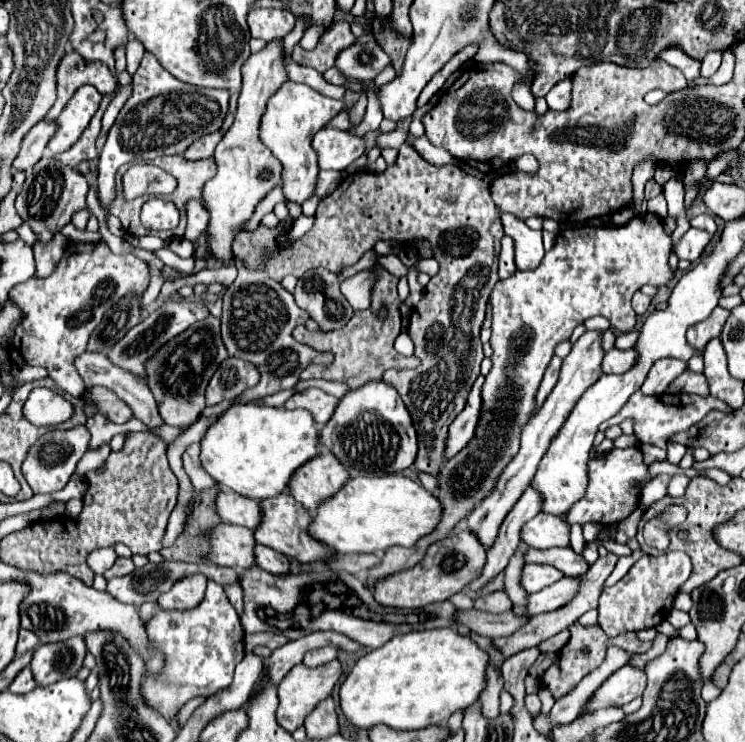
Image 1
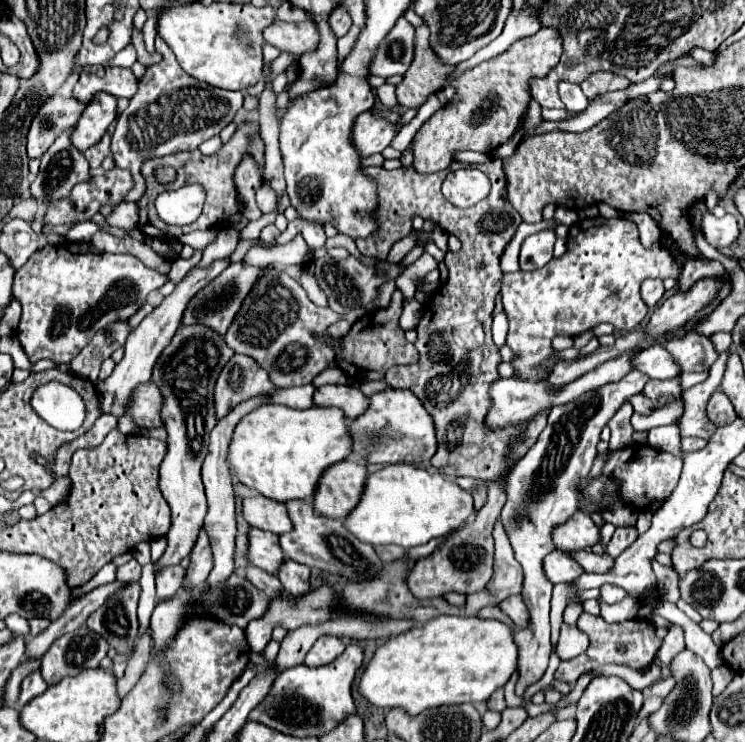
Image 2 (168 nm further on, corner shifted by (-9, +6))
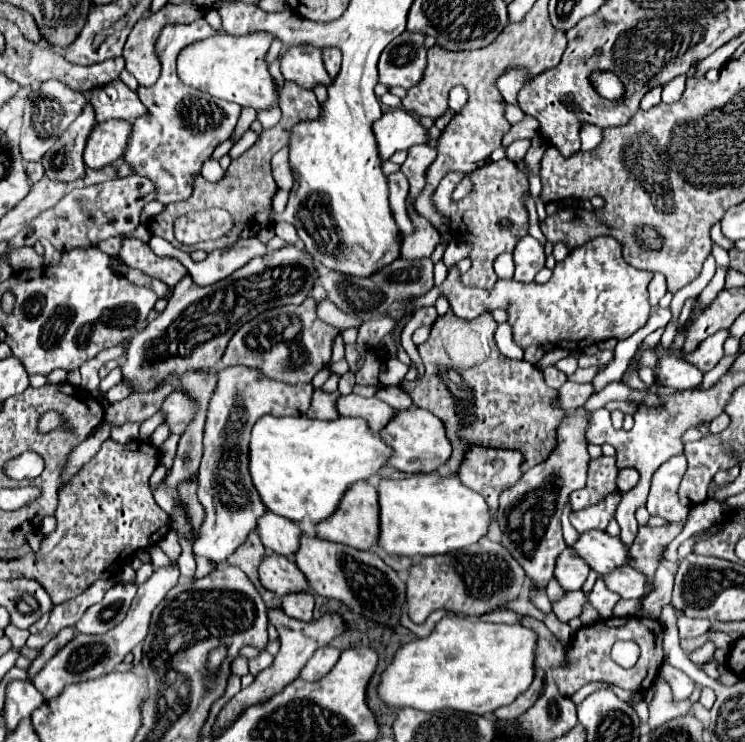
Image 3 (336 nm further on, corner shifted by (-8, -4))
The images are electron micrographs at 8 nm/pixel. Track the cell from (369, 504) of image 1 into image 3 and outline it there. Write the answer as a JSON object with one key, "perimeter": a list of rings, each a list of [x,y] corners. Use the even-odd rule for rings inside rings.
{"perimeter":[[[416,474],[410,478],[384,478],[378,484],[380,532],[378,548],[396,556],[436,556],[476,544],[492,524],[482,496],[466,488],[458,478]]]}

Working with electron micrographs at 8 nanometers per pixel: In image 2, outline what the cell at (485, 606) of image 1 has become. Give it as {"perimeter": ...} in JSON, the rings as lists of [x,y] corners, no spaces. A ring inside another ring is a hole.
{"perimeter":[[[509,596],[499,604],[499,608],[513,620],[517,628],[527,628],[529,626],[529,612],[527,606],[523,604],[521,596]]]}

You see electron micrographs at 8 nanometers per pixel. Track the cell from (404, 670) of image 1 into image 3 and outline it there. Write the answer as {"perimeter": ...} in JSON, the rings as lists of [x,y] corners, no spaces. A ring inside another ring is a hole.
{"perimeter":[[[446,616],[426,638],[404,644],[380,676],[378,696],[392,708],[436,712],[452,708],[492,714],[524,692],[534,678],[536,634],[520,624],[488,624],[476,618]]]}

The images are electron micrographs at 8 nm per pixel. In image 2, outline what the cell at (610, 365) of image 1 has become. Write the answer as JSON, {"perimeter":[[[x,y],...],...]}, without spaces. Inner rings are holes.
{"perimeter":[[[661,344],[643,350],[643,354],[639,354],[639,358],[635,358],[635,368],[655,380],[669,380],[669,378],[675,378],[681,374],[679,364],[673,360],[673,356]]]}

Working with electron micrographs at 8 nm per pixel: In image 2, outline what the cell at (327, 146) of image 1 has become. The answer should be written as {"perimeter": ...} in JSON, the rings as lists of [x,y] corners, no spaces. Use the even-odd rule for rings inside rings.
{"perimeter":[[[367,110],[359,114],[359,118],[355,120],[353,142],[355,142],[355,148],[361,152],[361,156],[367,158],[375,152],[383,152],[395,138],[395,134],[397,134],[397,128],[393,122],[387,122],[385,118]]]}

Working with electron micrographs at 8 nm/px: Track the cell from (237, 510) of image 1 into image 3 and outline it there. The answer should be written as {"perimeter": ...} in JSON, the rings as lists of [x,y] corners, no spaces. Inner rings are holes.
{"perimeter":[[[266,512],[262,518],[258,518],[256,532],[262,544],[276,554],[292,556],[298,550],[298,540],[300,540],[298,524],[274,512]]]}

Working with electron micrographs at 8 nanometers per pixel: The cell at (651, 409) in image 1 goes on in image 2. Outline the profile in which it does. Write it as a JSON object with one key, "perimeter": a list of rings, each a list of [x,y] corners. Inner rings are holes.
{"perimeter":[[[625,402],[615,416],[609,420],[609,428],[611,428],[611,442],[609,442],[609,450],[615,452],[619,448],[627,448],[633,444],[633,426],[629,426],[629,418],[631,418],[631,406]]]}

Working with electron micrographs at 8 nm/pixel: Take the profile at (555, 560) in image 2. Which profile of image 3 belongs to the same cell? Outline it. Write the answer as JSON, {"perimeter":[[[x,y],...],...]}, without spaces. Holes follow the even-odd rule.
{"perimeter":[[[566,548],[562,556],[558,556],[556,560],[554,578],[566,592],[574,592],[574,590],[582,590],[588,572],[590,566],[586,566],[586,562],[580,556],[576,556],[570,548]]]}

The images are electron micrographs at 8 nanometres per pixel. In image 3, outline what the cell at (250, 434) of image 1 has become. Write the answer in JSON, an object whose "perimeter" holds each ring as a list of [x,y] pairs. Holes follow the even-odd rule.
{"perimeter":[[[262,416],[252,428],[248,468],[254,488],[258,490],[262,502],[270,512],[290,518],[294,522],[310,520],[312,524],[318,524],[338,508],[338,502],[348,486],[352,486],[358,480],[368,480],[370,476],[374,476],[386,464],[386,458],[390,454],[392,450],[376,434],[368,430],[366,420],[362,418],[338,418],[322,422],[310,420],[308,416]]]}

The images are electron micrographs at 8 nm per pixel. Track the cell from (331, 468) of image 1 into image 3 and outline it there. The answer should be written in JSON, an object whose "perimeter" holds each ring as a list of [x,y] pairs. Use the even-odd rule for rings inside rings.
{"perimeter":[[[366,480],[352,484],[346,490],[346,496],[342,496],[342,504],[338,504],[338,512],[334,512],[330,520],[322,520],[322,524],[316,524],[316,534],[320,538],[342,542],[358,550],[370,550],[378,540],[378,492],[376,488],[368,484]]]}

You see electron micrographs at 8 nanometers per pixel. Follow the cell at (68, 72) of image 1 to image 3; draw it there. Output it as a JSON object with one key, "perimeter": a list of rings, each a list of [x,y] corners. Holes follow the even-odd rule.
{"perimeter":[[[114,80],[110,83],[116,91],[112,100],[107,99],[104,93],[99,95],[98,90],[100,88],[90,90],[90,104],[94,104],[96,122],[104,122],[104,120],[110,120],[110,118],[134,120],[134,118],[138,118],[146,112],[144,104],[136,96],[136,92],[132,92],[122,80]]]}

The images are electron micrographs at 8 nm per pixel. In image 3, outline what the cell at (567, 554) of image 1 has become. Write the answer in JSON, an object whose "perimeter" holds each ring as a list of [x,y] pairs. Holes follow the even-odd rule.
{"perimeter":[[[630,566],[616,568],[614,572],[602,576],[602,580],[606,588],[620,594],[622,598],[640,598],[652,590],[652,584],[646,584],[646,578]]]}

